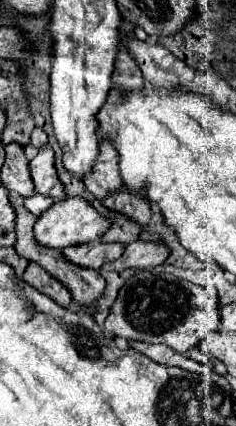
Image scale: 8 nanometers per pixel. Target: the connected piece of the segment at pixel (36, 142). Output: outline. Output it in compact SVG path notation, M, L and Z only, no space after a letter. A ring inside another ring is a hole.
M35 127L35 131L31 133L31 143L27 145L29 149L35 149L35 151L39 151L41 147L45 147L47 145L47 135L43 133L43 129L39 129L39 127Z

